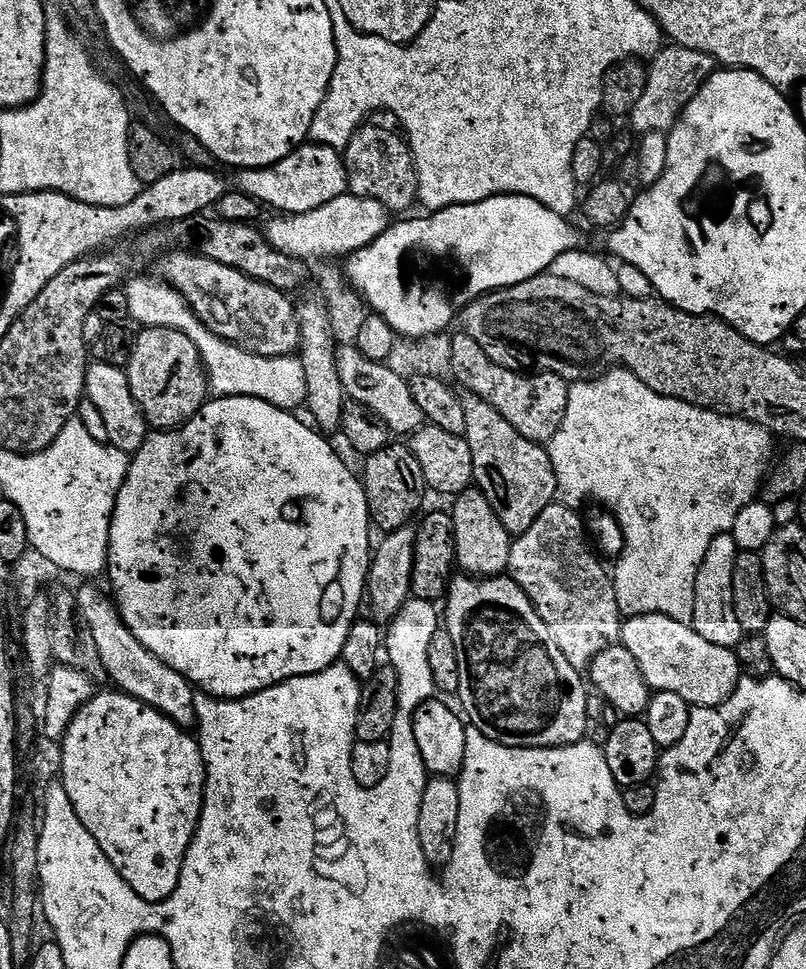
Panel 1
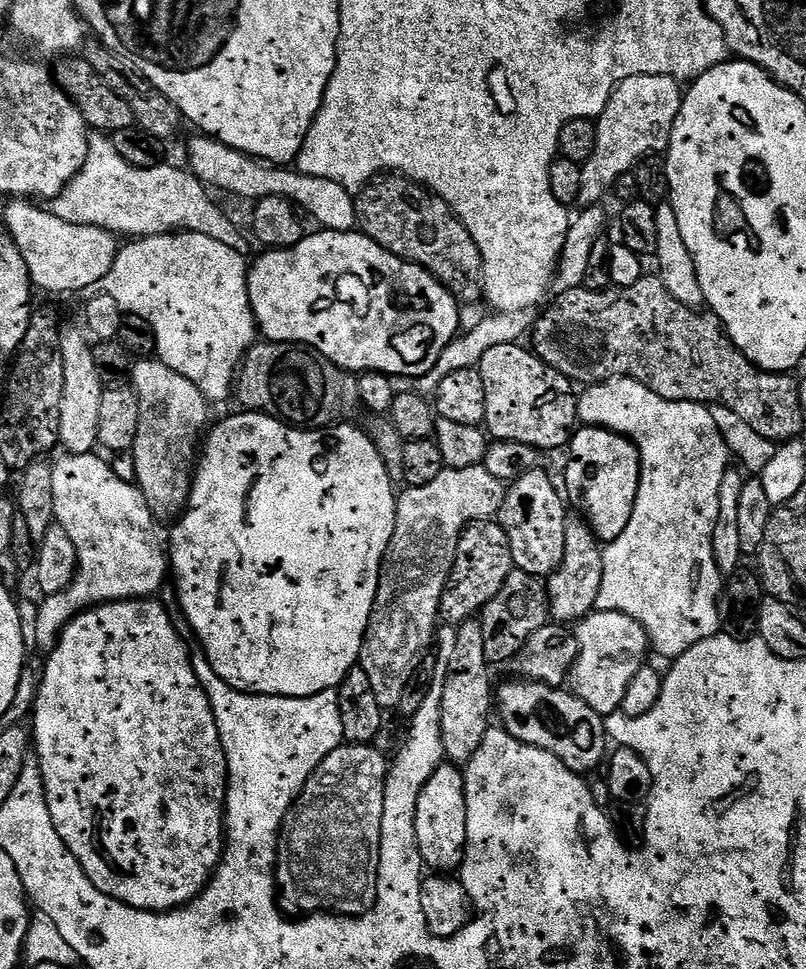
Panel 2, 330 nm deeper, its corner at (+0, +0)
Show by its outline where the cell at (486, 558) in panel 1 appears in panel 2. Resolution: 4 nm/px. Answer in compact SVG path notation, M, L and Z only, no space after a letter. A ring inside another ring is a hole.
M473 618L459 625L456 629L457 641L455 649L451 651L450 664L446 671L446 686L443 687L442 697L442 746L445 757L457 766L467 765L470 758L474 758L474 750L482 746L482 738L486 738L490 721L494 716L494 684L492 688L492 672L490 663L483 648L482 626L479 619Z

